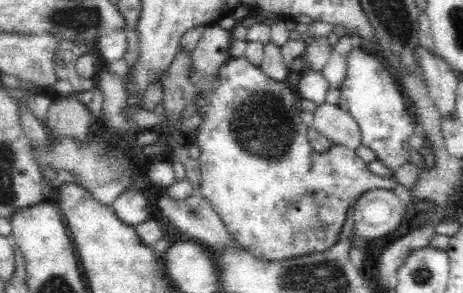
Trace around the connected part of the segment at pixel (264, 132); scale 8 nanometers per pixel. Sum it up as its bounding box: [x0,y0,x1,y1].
[188,57,398,262]

